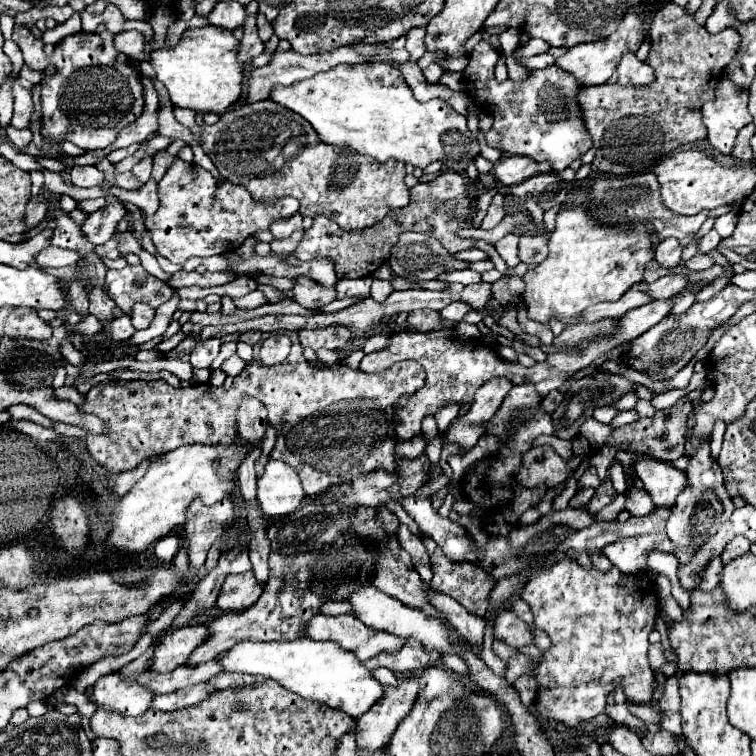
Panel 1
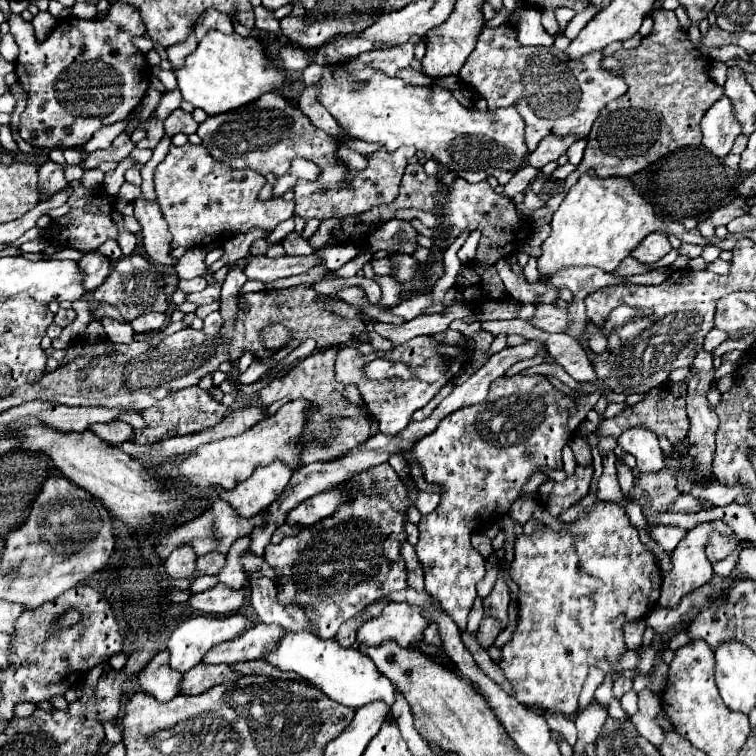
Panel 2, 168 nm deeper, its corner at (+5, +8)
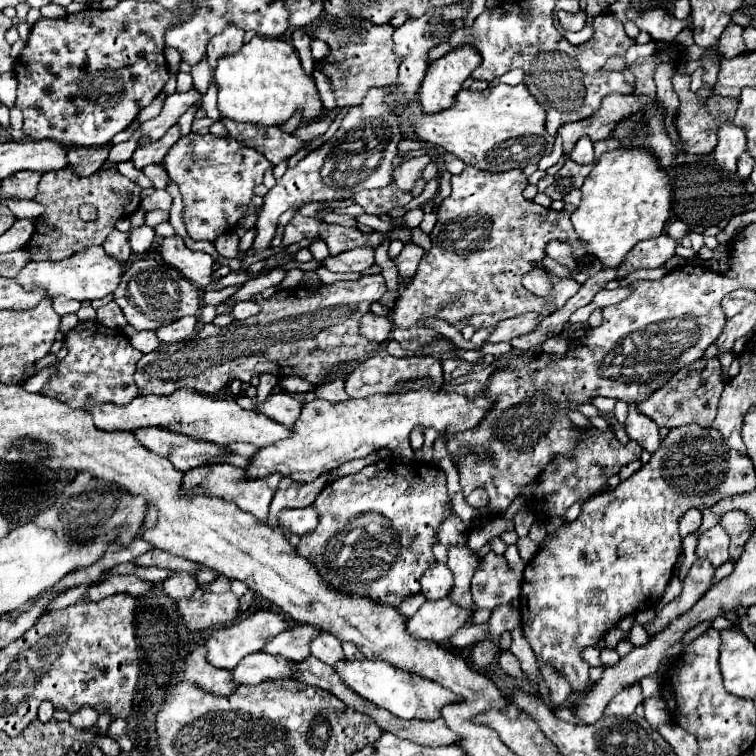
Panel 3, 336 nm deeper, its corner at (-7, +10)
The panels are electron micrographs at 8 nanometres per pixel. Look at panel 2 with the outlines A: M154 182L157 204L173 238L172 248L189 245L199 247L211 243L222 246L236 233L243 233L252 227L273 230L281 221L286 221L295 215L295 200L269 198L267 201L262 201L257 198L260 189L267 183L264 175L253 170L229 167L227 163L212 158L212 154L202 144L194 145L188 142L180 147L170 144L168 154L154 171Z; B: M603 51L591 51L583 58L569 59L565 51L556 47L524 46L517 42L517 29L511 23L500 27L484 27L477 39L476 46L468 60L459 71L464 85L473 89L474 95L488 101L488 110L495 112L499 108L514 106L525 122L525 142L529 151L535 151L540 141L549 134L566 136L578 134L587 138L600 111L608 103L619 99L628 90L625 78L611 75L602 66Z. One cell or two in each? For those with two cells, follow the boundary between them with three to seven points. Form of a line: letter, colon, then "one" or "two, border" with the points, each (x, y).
A: one
B: one

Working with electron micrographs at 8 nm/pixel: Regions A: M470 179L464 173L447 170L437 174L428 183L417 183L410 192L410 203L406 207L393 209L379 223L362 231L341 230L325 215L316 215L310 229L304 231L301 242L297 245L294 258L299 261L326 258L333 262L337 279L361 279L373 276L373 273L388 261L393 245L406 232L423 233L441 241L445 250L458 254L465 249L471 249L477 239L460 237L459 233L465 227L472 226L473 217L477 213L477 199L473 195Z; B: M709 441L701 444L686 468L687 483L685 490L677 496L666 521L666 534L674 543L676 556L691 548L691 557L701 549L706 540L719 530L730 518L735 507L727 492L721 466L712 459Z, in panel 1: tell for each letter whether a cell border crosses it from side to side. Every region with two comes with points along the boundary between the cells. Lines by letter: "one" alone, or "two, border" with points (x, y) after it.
A: one
B: one

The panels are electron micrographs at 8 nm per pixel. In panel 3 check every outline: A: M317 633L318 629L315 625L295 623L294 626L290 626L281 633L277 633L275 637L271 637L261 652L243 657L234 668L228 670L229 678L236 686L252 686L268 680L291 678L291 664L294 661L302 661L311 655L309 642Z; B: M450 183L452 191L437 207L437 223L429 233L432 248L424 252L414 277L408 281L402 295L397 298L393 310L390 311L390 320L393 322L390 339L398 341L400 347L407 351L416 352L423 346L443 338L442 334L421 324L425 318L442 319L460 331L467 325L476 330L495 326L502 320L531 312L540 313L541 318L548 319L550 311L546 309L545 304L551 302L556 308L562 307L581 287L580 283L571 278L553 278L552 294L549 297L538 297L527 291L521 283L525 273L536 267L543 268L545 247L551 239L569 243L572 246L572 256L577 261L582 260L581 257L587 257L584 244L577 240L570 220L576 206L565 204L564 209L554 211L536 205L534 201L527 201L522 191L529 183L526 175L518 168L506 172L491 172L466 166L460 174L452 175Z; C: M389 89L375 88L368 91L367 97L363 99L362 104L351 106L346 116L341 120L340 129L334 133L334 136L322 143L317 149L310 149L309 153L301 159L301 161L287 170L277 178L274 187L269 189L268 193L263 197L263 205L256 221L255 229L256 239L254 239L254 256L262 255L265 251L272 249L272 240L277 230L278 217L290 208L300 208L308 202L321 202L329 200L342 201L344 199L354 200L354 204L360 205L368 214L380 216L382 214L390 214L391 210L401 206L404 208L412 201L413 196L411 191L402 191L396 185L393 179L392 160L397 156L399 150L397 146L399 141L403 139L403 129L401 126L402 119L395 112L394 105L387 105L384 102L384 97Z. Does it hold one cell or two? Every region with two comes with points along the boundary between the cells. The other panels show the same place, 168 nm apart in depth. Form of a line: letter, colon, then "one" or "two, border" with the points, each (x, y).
A: two, border (261, 652), (284, 656), (292, 662)
B: one
C: two, border (392, 177), (386, 185), (372, 189), (357, 190), (351, 198)

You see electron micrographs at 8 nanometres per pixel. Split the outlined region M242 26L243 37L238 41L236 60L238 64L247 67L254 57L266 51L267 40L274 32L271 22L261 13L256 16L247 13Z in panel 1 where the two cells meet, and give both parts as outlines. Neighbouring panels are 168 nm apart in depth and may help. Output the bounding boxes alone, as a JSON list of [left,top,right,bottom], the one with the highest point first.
[[236,13,267,67],[256,13,274,43]]

